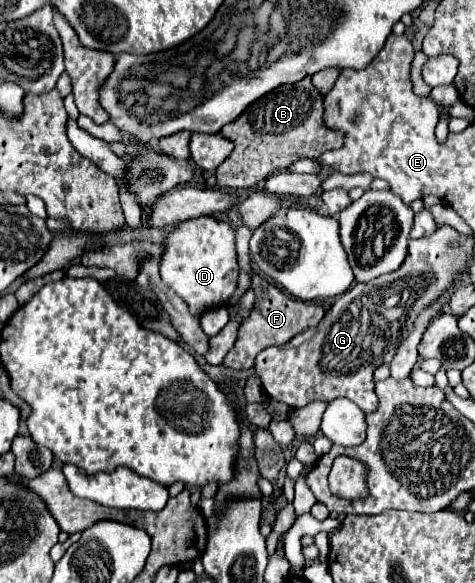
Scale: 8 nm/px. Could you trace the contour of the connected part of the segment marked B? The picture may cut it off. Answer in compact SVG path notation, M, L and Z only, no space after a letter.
M305 76L295 84L283 84L255 100L237 120L221 128L221 136L227 136L235 148L217 168L215 176L219 188L251 188L269 174L289 168L301 158L319 158L327 150L341 148L345 142L341 130L325 126L323 94L313 86L311 76Z

